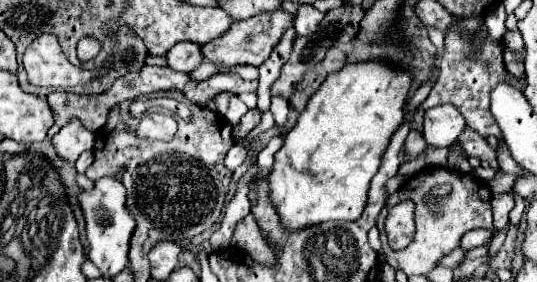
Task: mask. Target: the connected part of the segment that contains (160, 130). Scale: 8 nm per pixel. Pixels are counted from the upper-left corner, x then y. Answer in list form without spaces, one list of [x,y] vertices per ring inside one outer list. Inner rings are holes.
[[[148,113],[144,119],[140,119],[135,133],[140,139],[170,141],[172,135],[176,135],[176,129],[178,129],[178,123],[172,115],[164,115],[164,113],[150,115]]]

